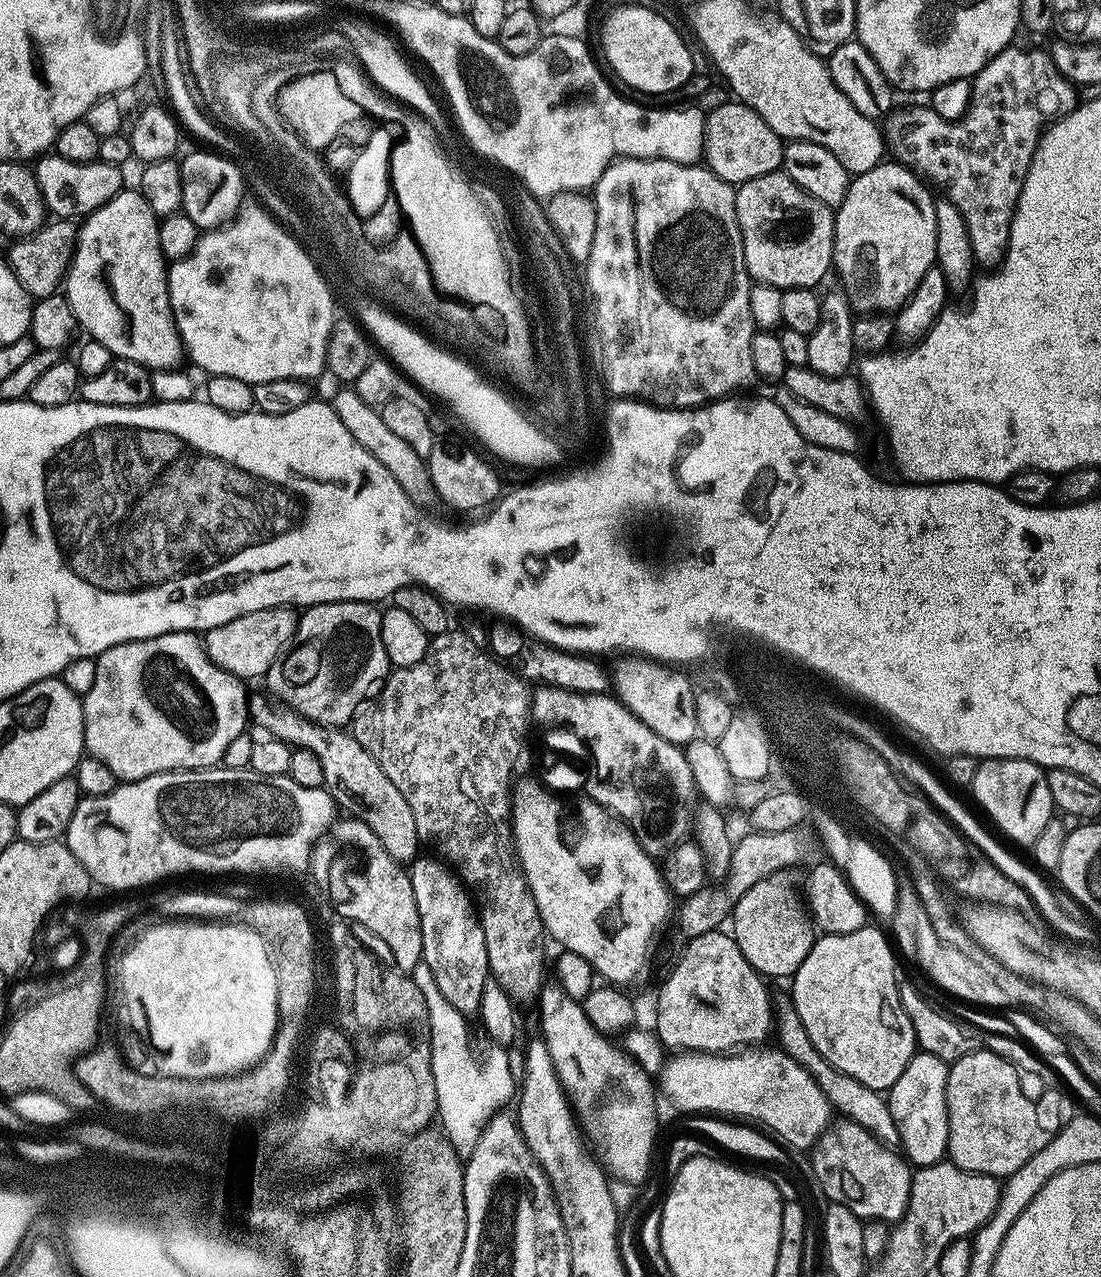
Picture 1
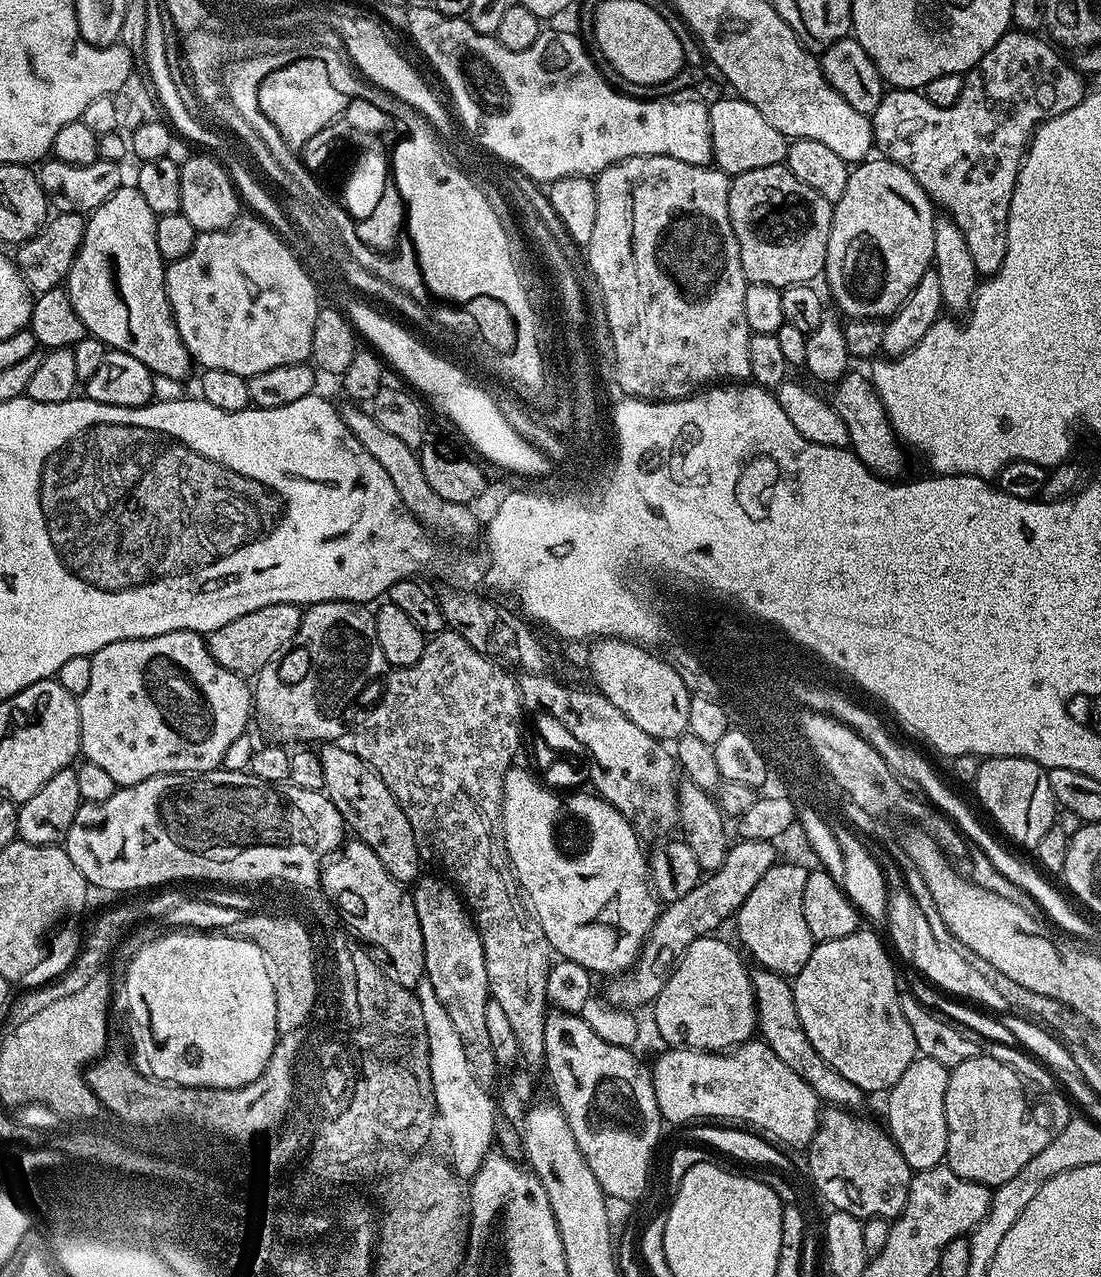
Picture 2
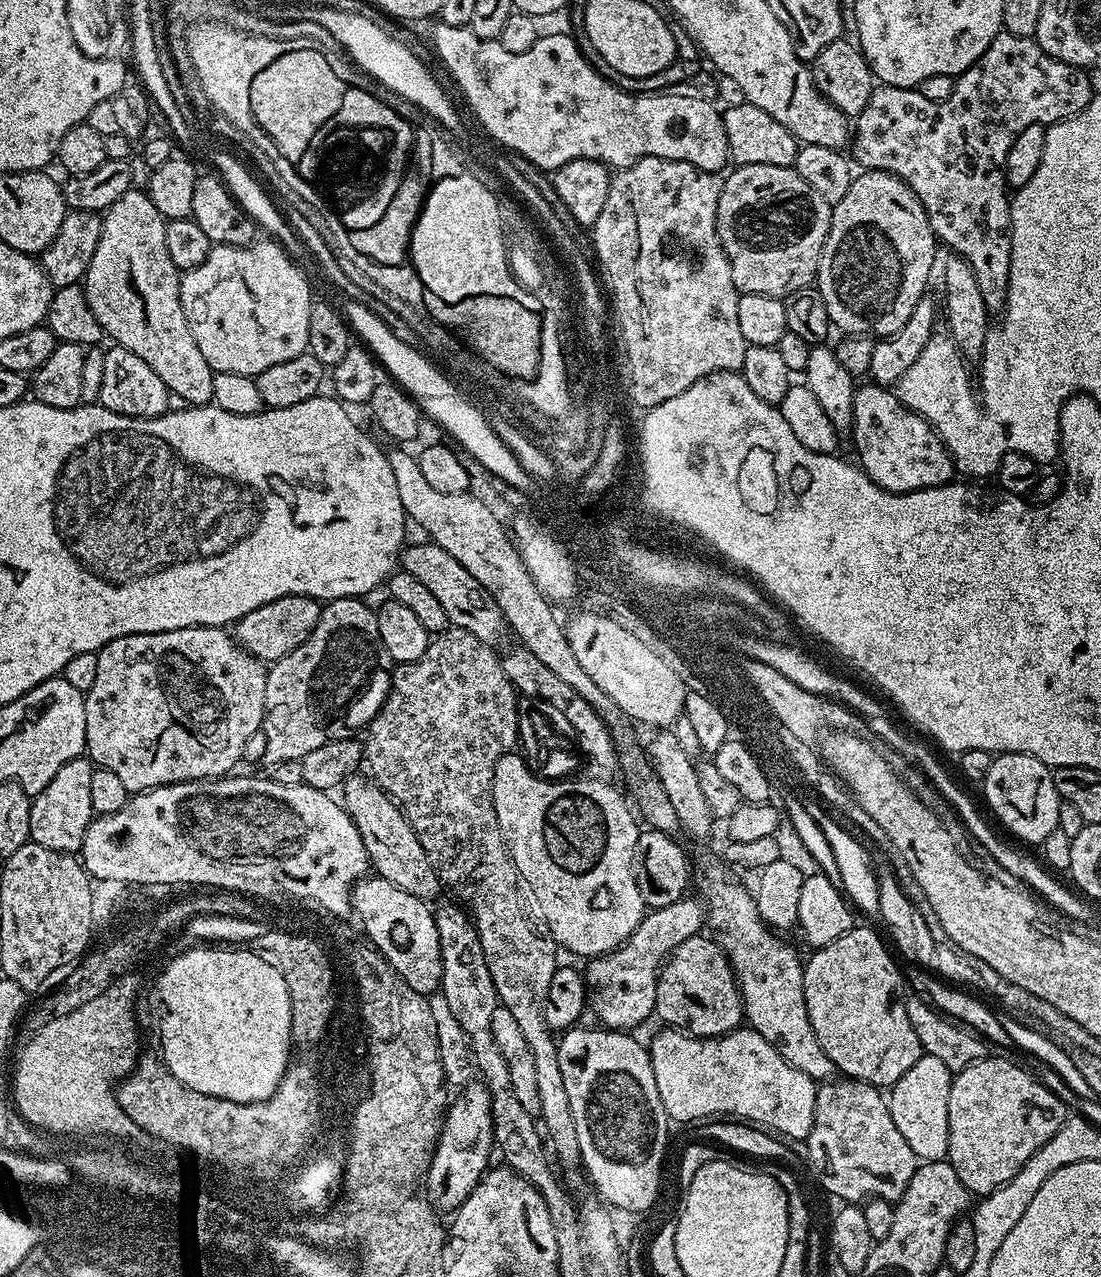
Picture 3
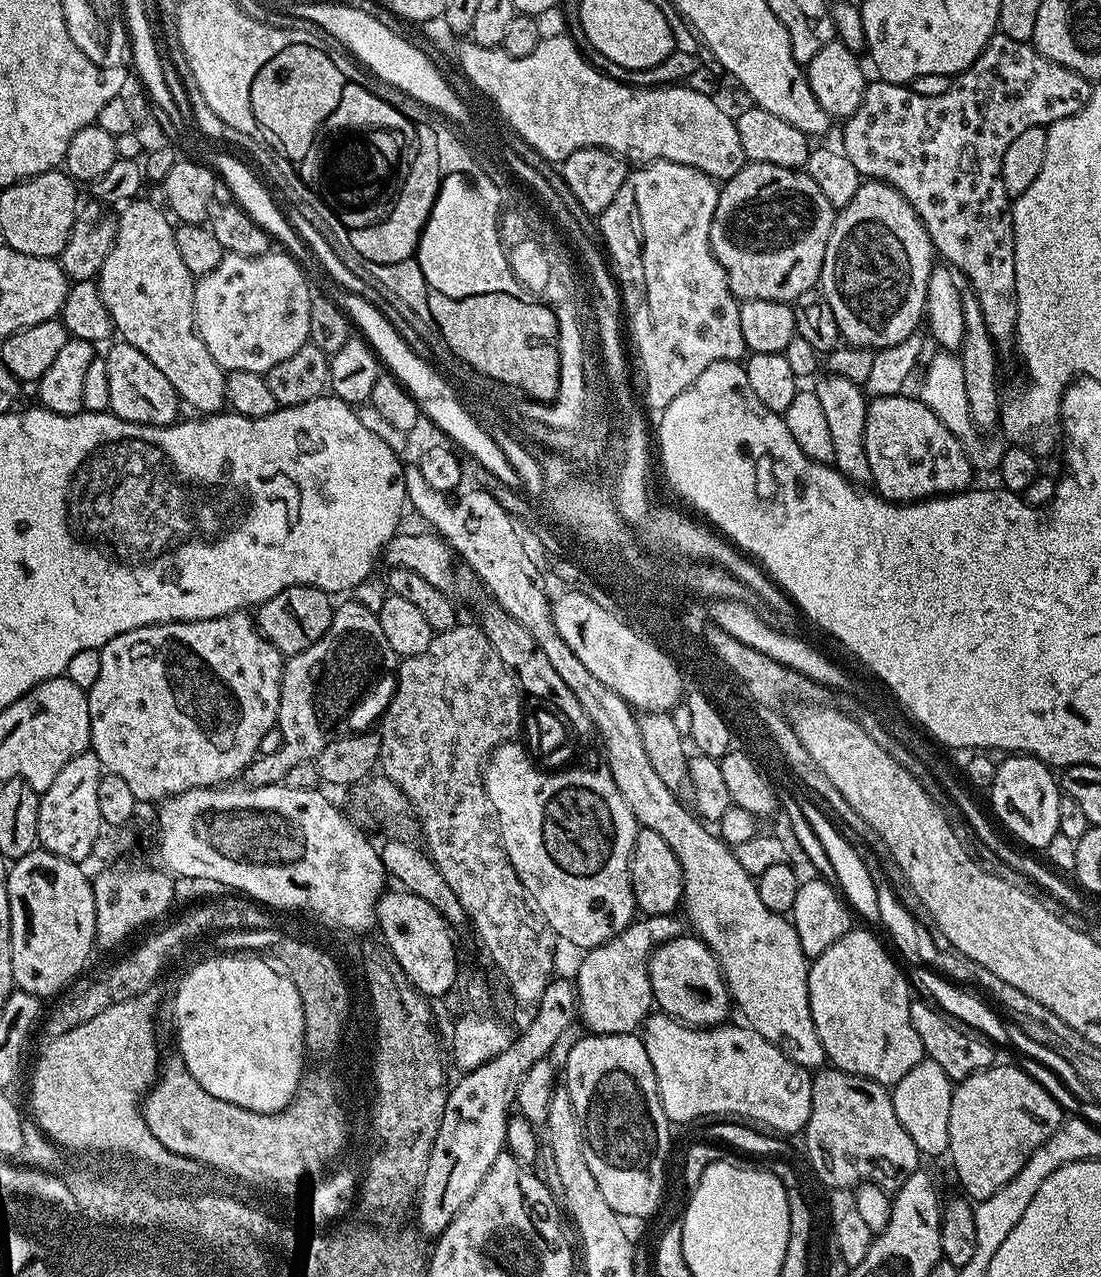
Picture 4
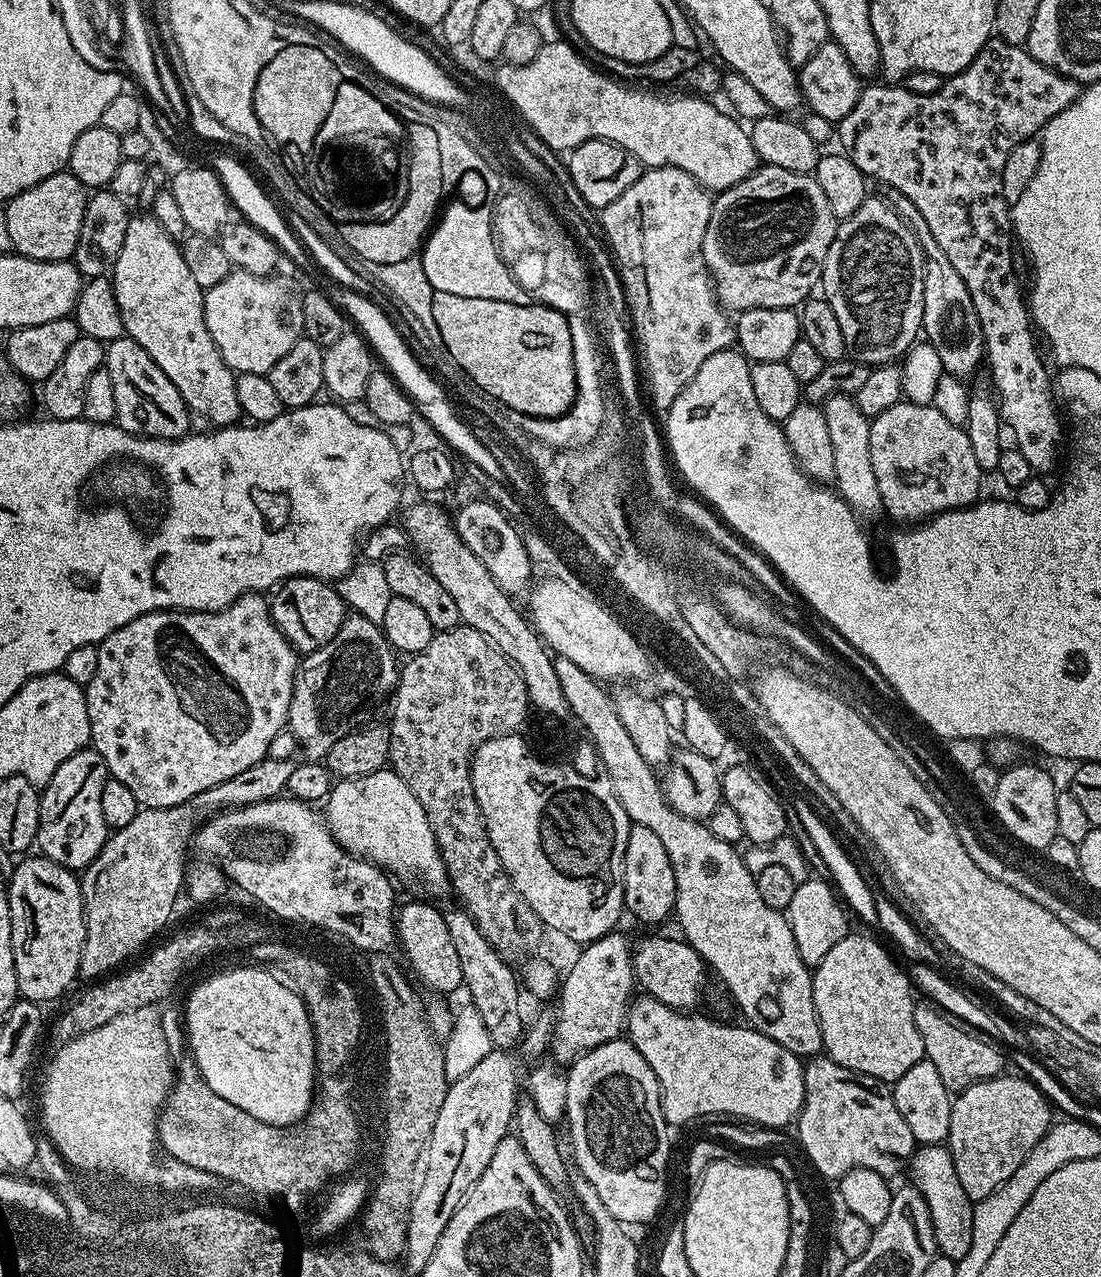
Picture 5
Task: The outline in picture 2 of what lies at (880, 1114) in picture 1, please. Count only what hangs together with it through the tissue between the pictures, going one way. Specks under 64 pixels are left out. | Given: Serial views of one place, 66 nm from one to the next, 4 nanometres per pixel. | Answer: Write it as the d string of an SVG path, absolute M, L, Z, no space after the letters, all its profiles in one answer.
M753 971L750 977L752 994L756 1000L756 1023L764 1043L770 1046L770 1050L774 1050L774 1054L778 1054L778 1058L782 1058L782 1062L786 1062L786 1066L790 1066L790 1070L794 1070L794 1074L798 1074L798 1078L802 1078L815 1090L821 1101L831 1102L836 1106L848 1106L851 1105L851 1100L861 1099L862 1093L854 1086L854 1082L842 1078L842 1074L838 1074L838 1070L829 1066L822 1054L814 1050L810 1038L806 1038L806 1030L794 1006L791 983L781 973L757 971Z

